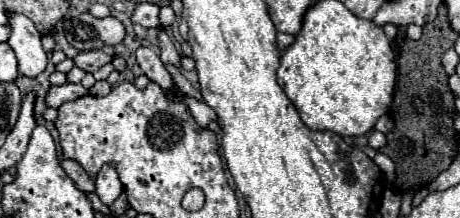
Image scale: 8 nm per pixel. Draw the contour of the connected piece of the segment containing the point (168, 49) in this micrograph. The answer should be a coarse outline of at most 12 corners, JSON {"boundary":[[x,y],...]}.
{"boundary":[[159,33],[161,61],[181,67],[181,55],[167,37]]}

